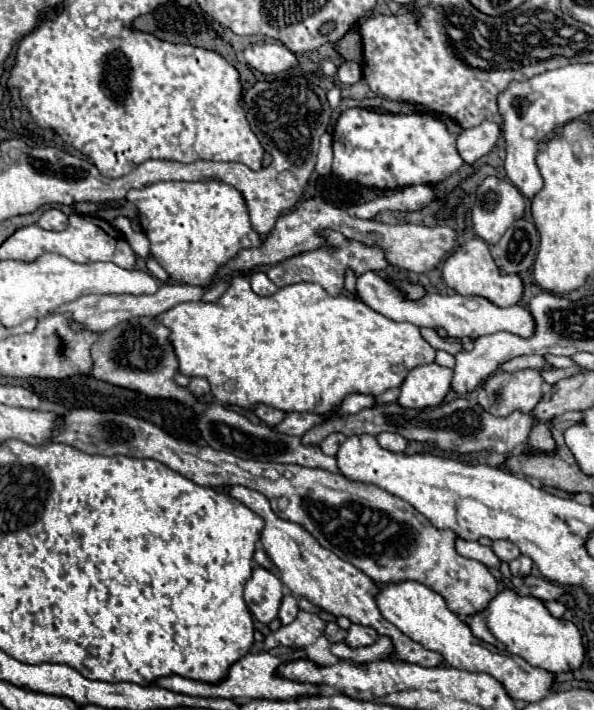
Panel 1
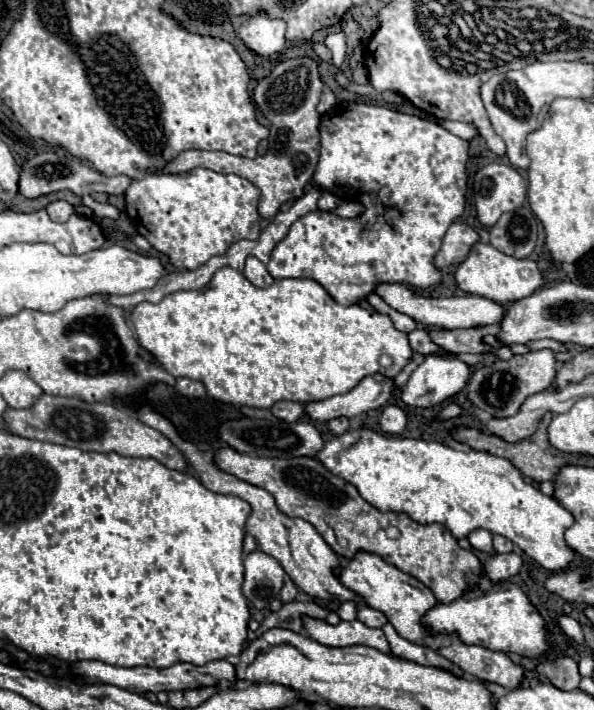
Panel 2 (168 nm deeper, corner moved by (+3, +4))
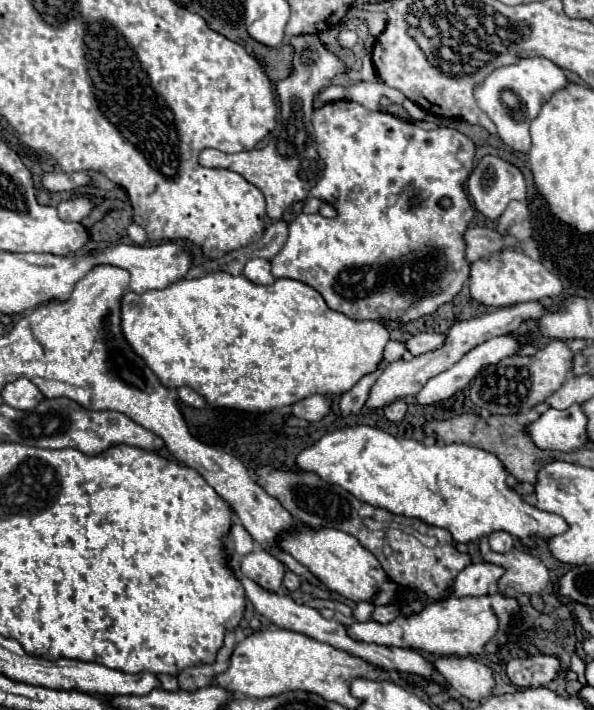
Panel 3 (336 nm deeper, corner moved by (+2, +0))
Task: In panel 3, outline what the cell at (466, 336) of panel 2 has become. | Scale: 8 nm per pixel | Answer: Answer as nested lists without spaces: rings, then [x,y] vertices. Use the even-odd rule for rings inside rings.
[[[420,332],[416,336],[410,336],[404,346],[410,350],[412,356],[420,356],[426,354],[430,350],[436,350],[438,346],[442,346],[444,342],[444,334],[430,334],[430,332]]]

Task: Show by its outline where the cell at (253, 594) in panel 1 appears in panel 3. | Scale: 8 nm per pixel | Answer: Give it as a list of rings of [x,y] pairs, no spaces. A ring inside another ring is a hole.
[[[256,548],[242,558],[242,572],[270,592],[278,592],[284,578],[284,564],[268,550]]]

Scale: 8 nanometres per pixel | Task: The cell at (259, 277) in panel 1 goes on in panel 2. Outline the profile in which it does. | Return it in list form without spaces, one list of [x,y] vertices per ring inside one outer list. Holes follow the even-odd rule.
[[[253,256],[247,258],[243,274],[245,274],[245,278],[247,278],[251,284],[255,284],[257,288],[267,288],[267,286],[273,284],[273,278],[271,278],[271,274],[267,272],[265,264],[263,264],[261,260],[253,258]]]

